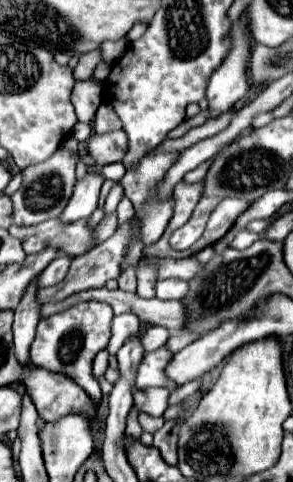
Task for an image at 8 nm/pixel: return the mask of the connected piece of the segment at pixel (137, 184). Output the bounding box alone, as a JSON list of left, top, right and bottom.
[121,152,179,248]

